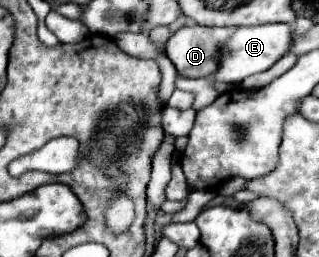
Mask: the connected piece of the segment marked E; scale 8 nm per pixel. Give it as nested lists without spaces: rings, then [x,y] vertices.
[[[285,23],[239,27],[231,35],[231,39],[227,39],[227,45],[223,45],[219,69],[215,71],[213,79],[215,81],[227,81],[233,85],[241,83],[245,77],[269,69],[281,55],[287,53],[289,43],[291,43],[291,25],[285,25]]]

